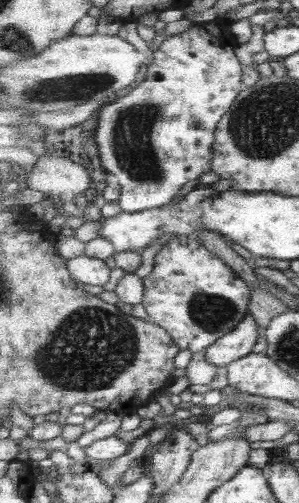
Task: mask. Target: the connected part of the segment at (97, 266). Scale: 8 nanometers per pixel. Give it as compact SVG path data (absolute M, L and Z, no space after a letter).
M85 254L70 259L69 264L71 272L74 272L78 282L102 287L111 282L113 270L101 257L92 257Z

